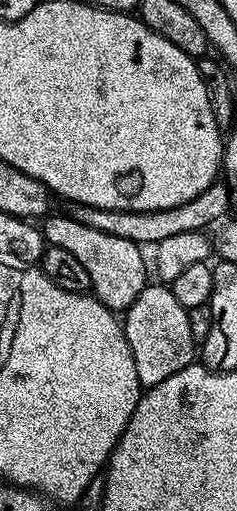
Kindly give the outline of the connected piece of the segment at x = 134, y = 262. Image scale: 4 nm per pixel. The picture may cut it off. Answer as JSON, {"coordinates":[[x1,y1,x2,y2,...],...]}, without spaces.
{"coordinates":[[65,212,50,213,40,223,39,229,48,245,71,252,71,256,83,264,87,276,91,276,89,290,92,297,97,298,108,310,124,312,131,308,131,304,135,304,135,296,139,296,147,284,147,258,141,255,144,253,137,243,123,240,123,236,99,232,99,228,87,228,87,224,79,224,79,220,69,217]]}

